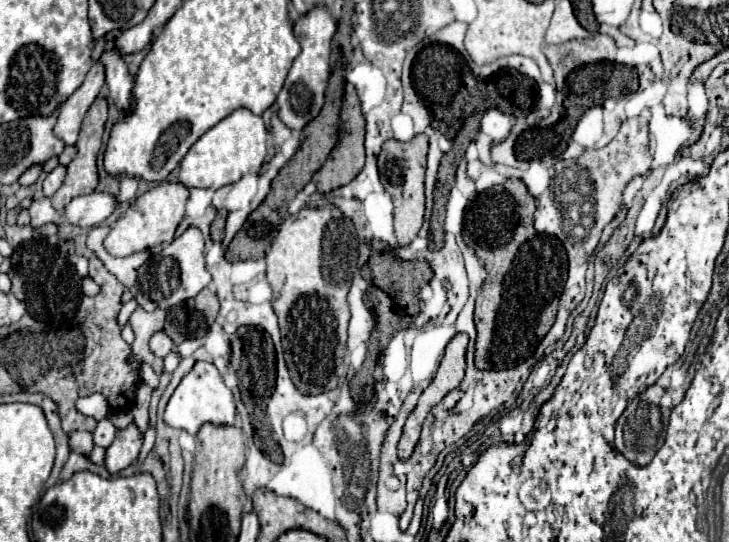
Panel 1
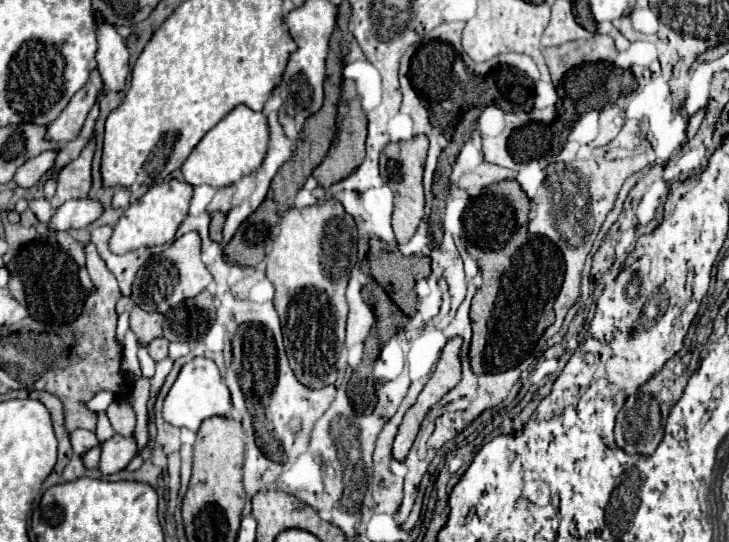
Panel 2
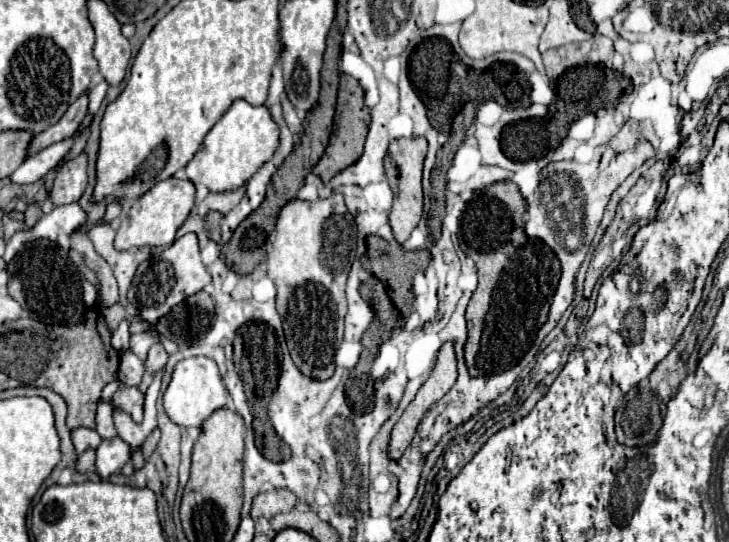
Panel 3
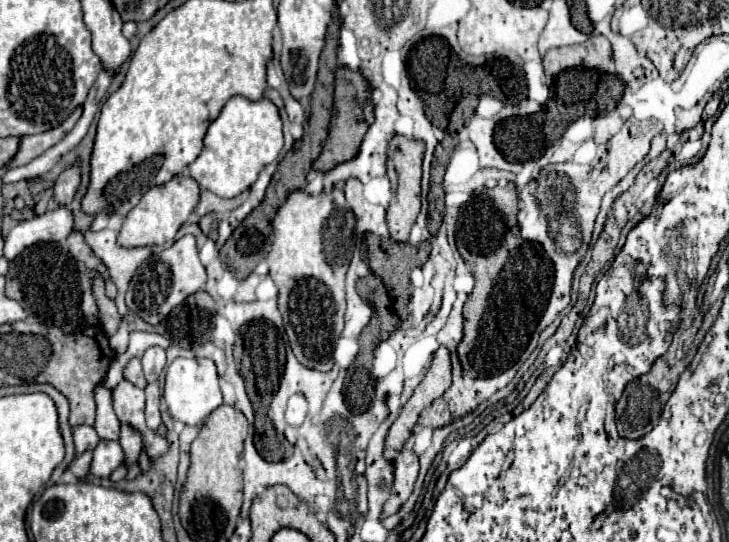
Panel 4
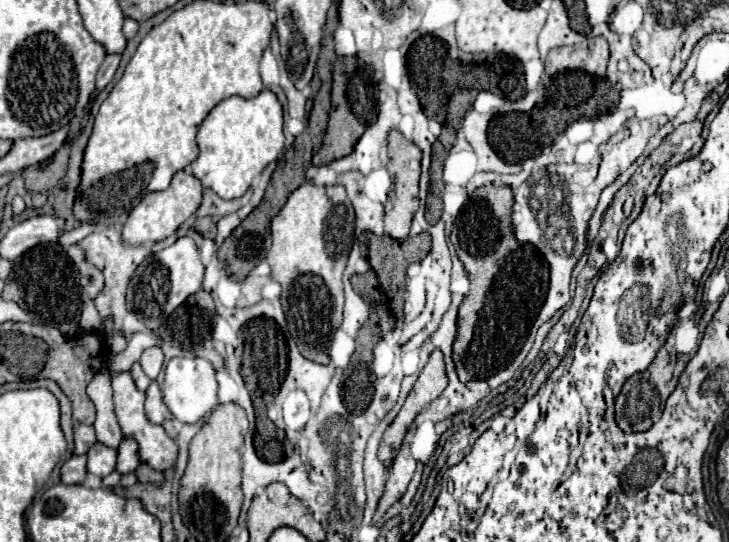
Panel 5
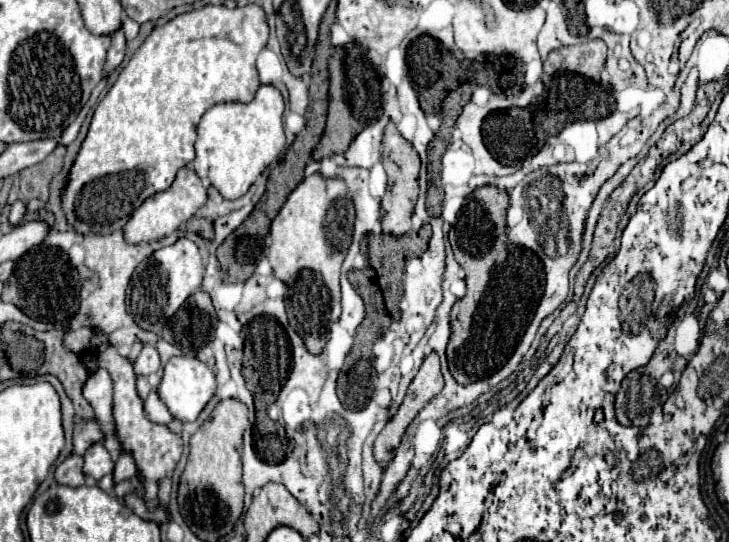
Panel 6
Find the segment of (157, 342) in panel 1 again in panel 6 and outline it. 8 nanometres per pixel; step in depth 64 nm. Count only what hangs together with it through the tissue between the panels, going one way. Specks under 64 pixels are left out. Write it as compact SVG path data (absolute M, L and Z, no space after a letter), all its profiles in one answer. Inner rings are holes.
M144 344L140 356L134 362L134 374L136 376L148 376L148 374L156 372L158 368L160 368L160 356L158 356L156 348Z

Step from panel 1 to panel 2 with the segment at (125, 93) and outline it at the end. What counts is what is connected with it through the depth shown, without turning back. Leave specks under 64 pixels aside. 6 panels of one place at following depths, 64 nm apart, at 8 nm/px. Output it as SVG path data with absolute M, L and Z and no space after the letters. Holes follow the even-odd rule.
M100 22L96 28L98 50L96 62L106 90L122 90L130 74L126 40L116 32L114 24Z

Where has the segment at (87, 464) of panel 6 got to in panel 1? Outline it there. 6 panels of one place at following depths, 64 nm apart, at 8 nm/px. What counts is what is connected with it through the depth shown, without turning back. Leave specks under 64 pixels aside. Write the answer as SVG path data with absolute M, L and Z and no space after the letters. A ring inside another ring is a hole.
M130 424L124 430L118 430L114 442L106 448L104 458L106 470L110 474L118 474L138 458L140 448L142 448L142 436L134 424Z

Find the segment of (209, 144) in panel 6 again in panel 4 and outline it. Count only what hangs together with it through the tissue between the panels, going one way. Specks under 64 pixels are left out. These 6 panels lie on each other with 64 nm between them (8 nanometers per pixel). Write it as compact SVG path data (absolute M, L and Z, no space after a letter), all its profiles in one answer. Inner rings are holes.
M232 96L220 110L218 118L210 122L204 136L204 148L200 156L188 166L188 172L200 184L200 188L210 190L222 198L234 198L256 182L260 170L266 164L278 158L282 144L284 136L280 112L270 98L252 102L244 96Z

